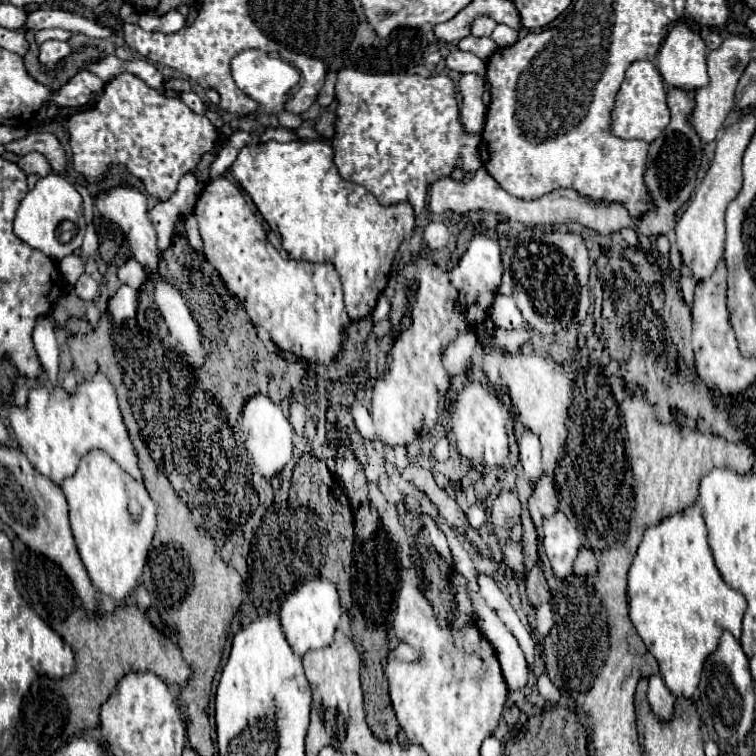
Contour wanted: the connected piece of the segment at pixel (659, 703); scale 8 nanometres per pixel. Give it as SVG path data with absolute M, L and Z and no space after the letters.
M661 675L649 677L649 689L647 689L647 703L651 705L651 711L659 721L667 723L675 715L675 697L665 687Z

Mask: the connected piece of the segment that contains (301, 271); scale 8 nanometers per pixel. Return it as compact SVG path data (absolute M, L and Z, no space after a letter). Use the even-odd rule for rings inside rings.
M225 175L213 179L197 199L195 217L205 243L205 253L209 263L219 271L225 285L245 303L245 311L255 325L261 325L277 347L293 351L293 355L303 357L313 363L331 363L341 351L351 319L343 307L343 289L339 275L331 263L307 263L289 261L279 255L279 251L269 243L267 233L257 219L249 197L243 197L243 189L227 179Z

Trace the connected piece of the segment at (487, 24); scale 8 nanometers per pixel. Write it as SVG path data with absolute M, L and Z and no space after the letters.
M479 17L479 19L473 23L471 35L475 35L475 37L489 37L495 27L497 27L497 23L495 23L493 19L489 19L489 17Z

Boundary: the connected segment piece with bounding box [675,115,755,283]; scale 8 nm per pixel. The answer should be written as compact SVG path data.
M741 115L735 125L723 131L723 135L717 141L715 159L711 163L711 169L707 171L703 183L699 185L695 197L691 199L689 207L677 221L675 233L677 233L677 249L683 265L691 267L691 277L695 283L705 281L715 271L717 263L723 257L723 245L725 245L725 209L729 201L733 201L739 195L741 189L741 159L743 149L747 149L747 141L751 139L755 131L755 117L753 115Z

